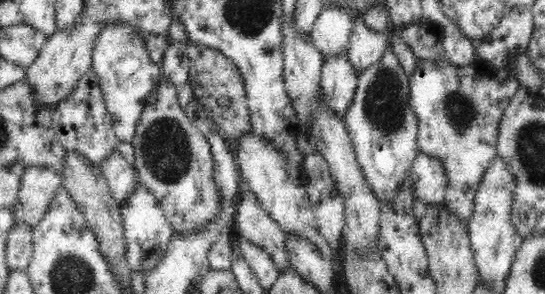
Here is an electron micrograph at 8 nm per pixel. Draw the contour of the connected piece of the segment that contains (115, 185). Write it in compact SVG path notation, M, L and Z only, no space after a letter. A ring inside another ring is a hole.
M118 148L111 152L100 164L101 172L111 189L111 194L122 206L122 202L134 191L137 184L137 172L121 155Z

